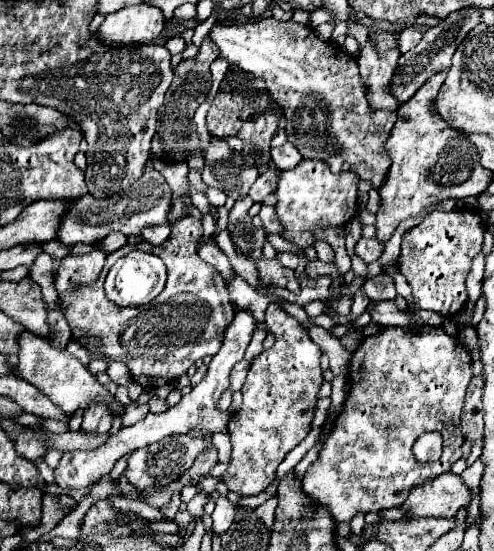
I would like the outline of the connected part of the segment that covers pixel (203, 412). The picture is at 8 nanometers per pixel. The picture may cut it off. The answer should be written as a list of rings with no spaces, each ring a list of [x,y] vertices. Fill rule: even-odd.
[[[237,310],[235,320],[231,322],[231,326],[225,332],[223,338],[223,346],[221,350],[213,356],[211,364],[209,364],[209,372],[207,376],[189,392],[181,398],[181,402],[173,408],[169,408],[163,414],[147,414],[147,418],[143,418],[141,422],[121,428],[117,434],[111,434],[107,438],[107,442],[95,450],[73,450],[73,452],[65,452],[59,466],[53,470],[55,472],[55,480],[61,488],[87,488],[91,484],[95,484],[95,480],[101,480],[103,476],[107,476],[115,462],[119,458],[123,458],[125,454],[131,454],[139,448],[147,448],[167,436],[175,436],[175,434],[187,434],[191,430],[207,430],[207,432],[227,432],[227,422],[231,418],[229,412],[221,412],[217,408],[217,402],[221,398],[221,394],[229,388],[229,372],[231,368],[243,360],[245,348],[251,342],[251,334],[255,328],[255,318],[253,314],[249,314],[247,310]]]

